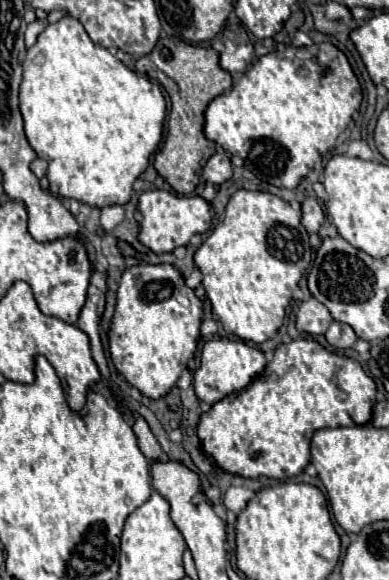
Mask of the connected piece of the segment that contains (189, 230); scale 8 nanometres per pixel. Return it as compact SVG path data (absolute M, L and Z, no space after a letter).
M147 190L139 196L139 212L143 214L139 240L155 254L173 252L185 246L193 234L205 234L211 228L211 206L201 196L177 196L165 190Z

